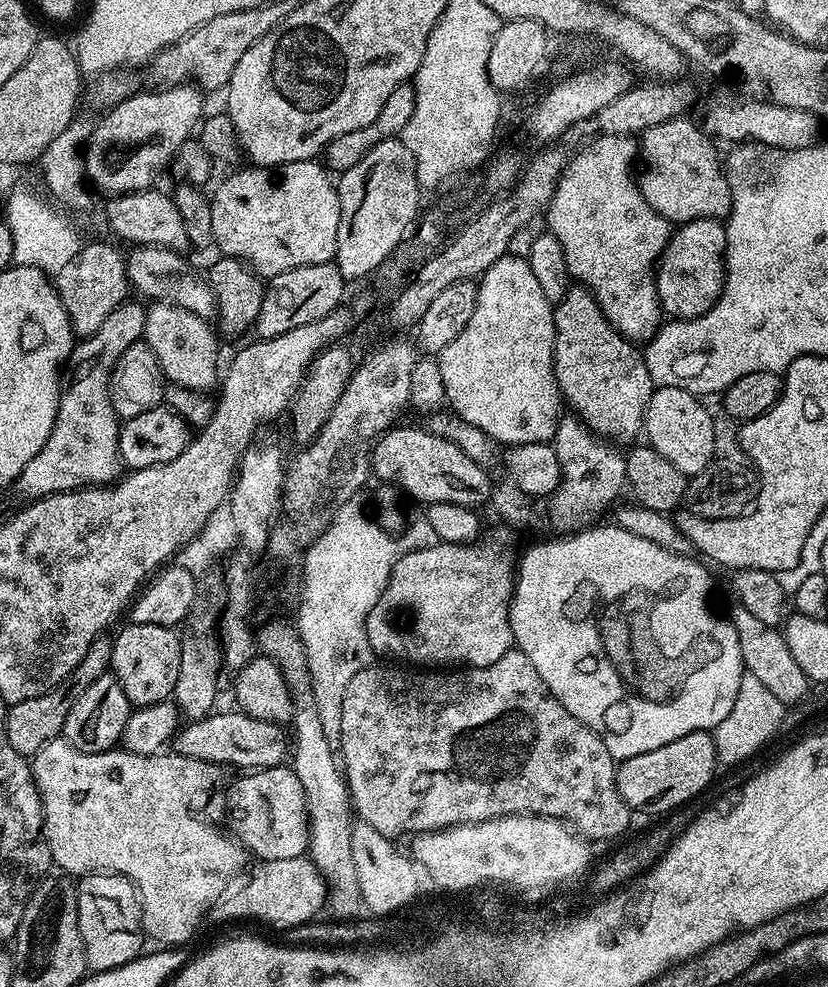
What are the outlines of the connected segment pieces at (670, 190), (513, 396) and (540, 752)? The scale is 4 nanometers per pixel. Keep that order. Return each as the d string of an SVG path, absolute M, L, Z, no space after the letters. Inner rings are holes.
M688 119L667 120L658 126L645 128L638 140L638 183L642 198L646 198L649 206L658 214L662 214L662 218L666 218L673 226L679 226L691 220L723 221L732 211L732 191L728 185L722 156L716 153L717 145L713 137L709 136L697 121L695 124Z
M523 255L503 256L484 272L476 284L474 314L470 314L466 330L438 353L447 407L461 420L470 422L470 426L485 432L489 441L497 445L546 444L558 430L562 397L556 371L552 368L553 307L546 294L542 294L542 286L538 286L538 278L534 278L534 270L530 270L527 259Z
M513 650L502 654L502 658L498 658L498 662L490 666L464 666L459 670L409 670L404 666L376 667L369 666L358 670L358 674L354 674L354 678L350 678L350 683L346 685L346 694L342 698L342 730L338 737L338 756L342 761L342 775L348 782L348 793L352 795L355 815L370 826L374 826L378 834L389 838L408 838L421 832L438 832L441 828L453 828L456 824L486 822L499 816L548 816L551 820L562 820L589 842L612 840L627 830L634 812L622 798L622 794L618 794L617 761L613 760L610 750L606 750L602 738L598 738L598 734L594 734L590 726L578 722L578 718L574 718L574 714L566 710L566 706L559 704L554 694L550 694L542 678L538 678L534 662L530 662L526 654Z

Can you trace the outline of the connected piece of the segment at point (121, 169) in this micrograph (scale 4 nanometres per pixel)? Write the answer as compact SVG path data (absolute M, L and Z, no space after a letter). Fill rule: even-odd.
M195 83L160 86L152 91L156 92L137 91L126 97L122 103L107 109L101 115L104 117L100 121L95 121L92 134L84 149L84 174L98 191L105 192L105 197L124 196L127 192L143 192L151 189L155 185L152 183L155 182L156 175L167 164L169 167L175 161L177 150L190 139L205 115L205 93Z

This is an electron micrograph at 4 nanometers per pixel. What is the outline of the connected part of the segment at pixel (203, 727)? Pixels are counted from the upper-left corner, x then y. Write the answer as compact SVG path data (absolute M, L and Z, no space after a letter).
M213 711L200 720L185 723L172 736L170 748L175 755L194 758L206 762L209 766L216 764L233 764L236 770L259 770L275 768L285 763L290 752L290 740L284 737L285 729L279 724L262 722L250 718L245 712Z

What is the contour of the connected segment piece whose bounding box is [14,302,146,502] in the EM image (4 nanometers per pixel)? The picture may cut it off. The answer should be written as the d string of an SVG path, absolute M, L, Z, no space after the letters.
M125 302L94 330L94 334L83 337L73 347L72 355L69 356L66 365L68 376L72 381L67 381L66 387L60 394L60 409L54 422L54 430L50 430L50 438L46 438L46 446L26 462L22 474L16 479L14 491L20 496L25 496L25 501L31 502L40 499L41 496L58 494L59 492L70 492L73 488L86 488L89 486L108 486L121 475L122 465L120 462L120 451L118 450L118 438L120 437L121 419L117 416L112 405L112 393L110 391L110 381L112 371L130 346L137 343L143 337L146 326L146 308L142 303L132 304Z

